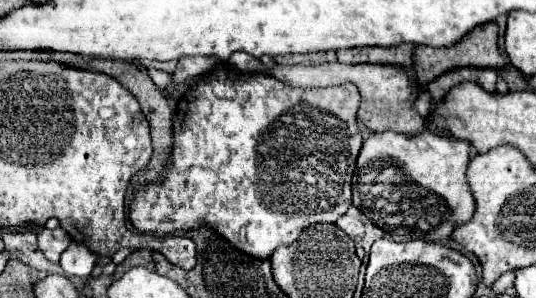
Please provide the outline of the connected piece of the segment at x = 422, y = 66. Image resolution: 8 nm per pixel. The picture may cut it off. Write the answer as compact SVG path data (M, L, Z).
M496 22L482 24L474 28L474 32L468 32L458 44L452 44L450 48L422 48L414 46L414 72L420 86L426 86L434 80L434 76L440 76L448 70L462 68L462 66L476 66L476 68L502 68L504 58L498 52L498 26Z

